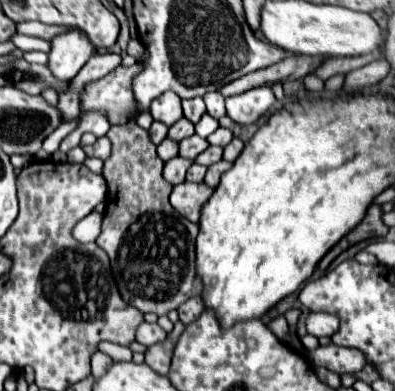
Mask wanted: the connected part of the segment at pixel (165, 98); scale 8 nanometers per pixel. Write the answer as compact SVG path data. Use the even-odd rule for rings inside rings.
M164 92L150 104L150 114L154 120L164 122L166 126L172 126L176 120L182 118L182 106L180 96L176 92Z

